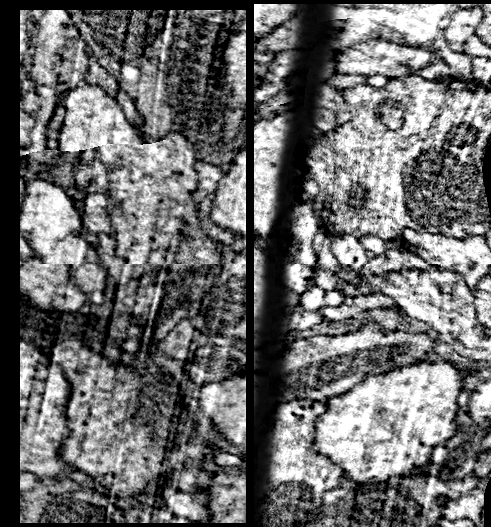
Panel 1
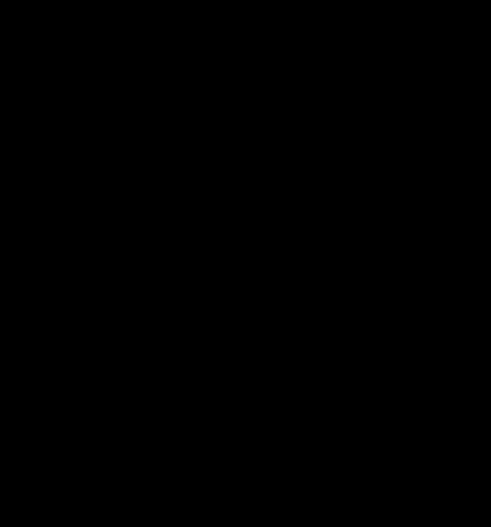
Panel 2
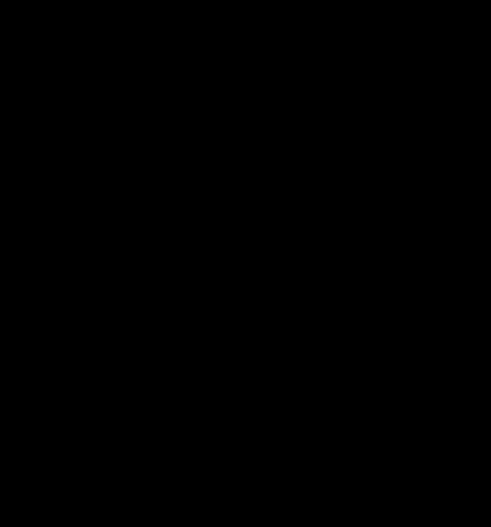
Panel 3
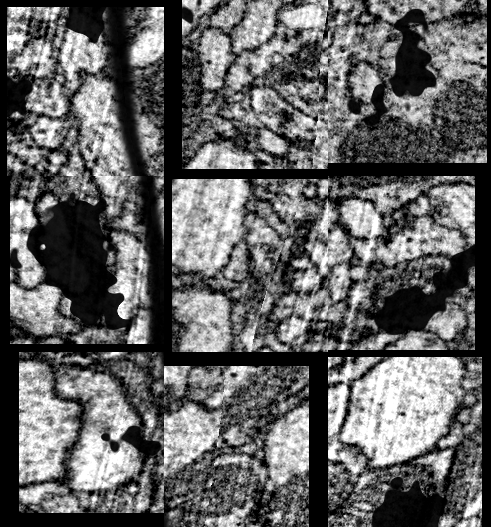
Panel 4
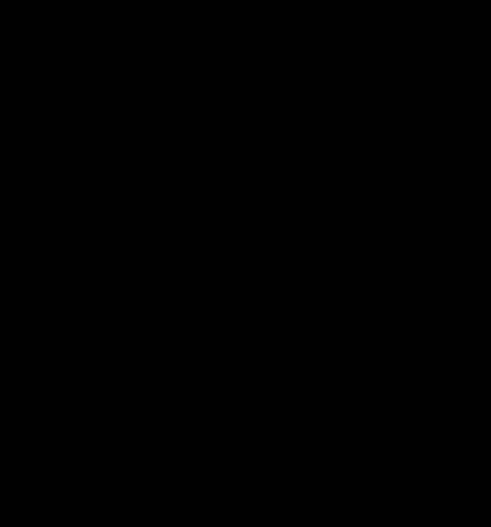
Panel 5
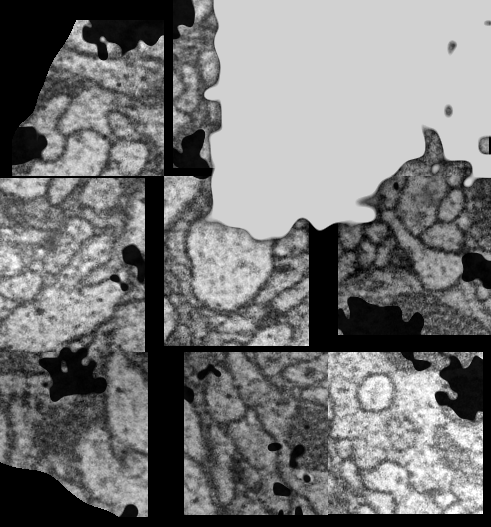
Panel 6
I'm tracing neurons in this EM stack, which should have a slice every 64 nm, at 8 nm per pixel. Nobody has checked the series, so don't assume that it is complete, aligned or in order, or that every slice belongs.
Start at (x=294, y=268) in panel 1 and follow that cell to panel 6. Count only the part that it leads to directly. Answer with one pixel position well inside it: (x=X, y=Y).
(x=446, y=236)

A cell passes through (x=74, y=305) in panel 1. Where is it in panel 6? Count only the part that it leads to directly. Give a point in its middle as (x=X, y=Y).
(x=90, y=108)

